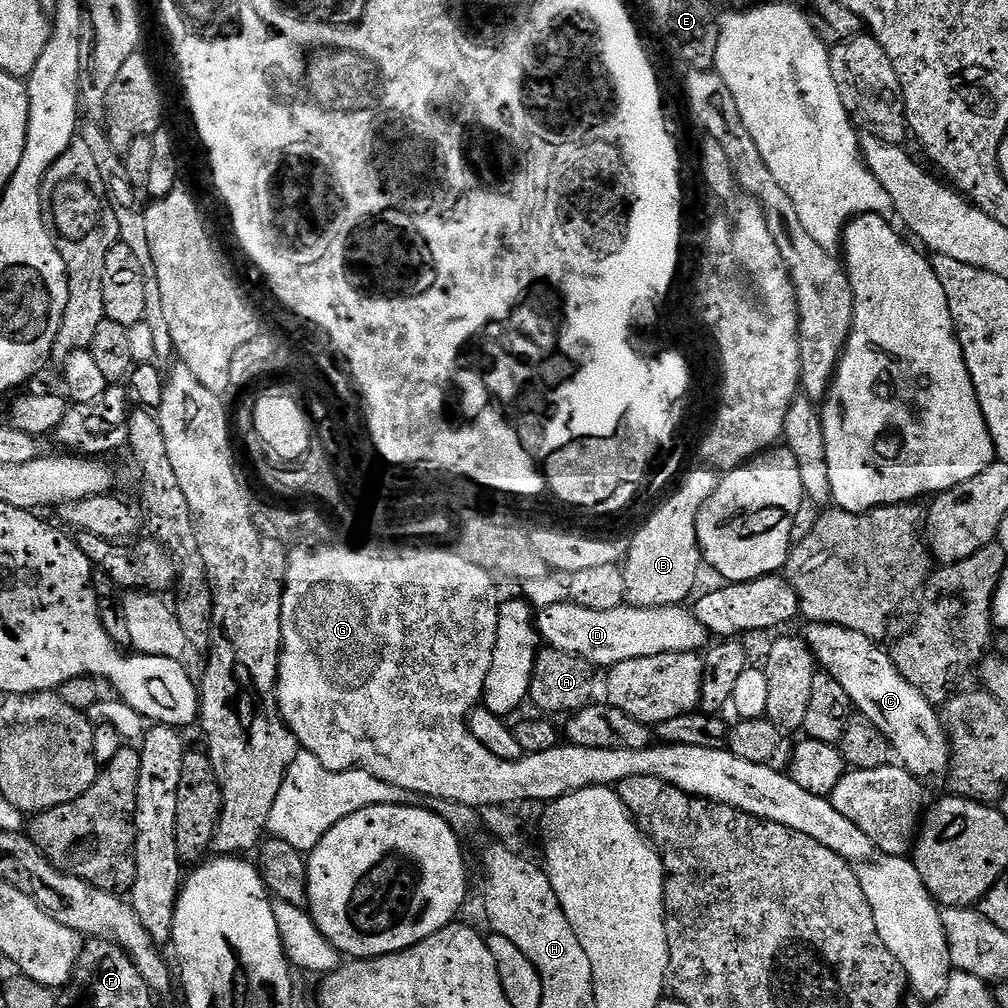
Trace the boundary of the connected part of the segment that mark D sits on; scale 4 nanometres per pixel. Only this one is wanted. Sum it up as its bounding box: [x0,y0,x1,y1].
[535,602,710,670]

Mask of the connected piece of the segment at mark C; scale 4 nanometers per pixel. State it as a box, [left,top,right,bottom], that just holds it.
[802,623,951,780]

